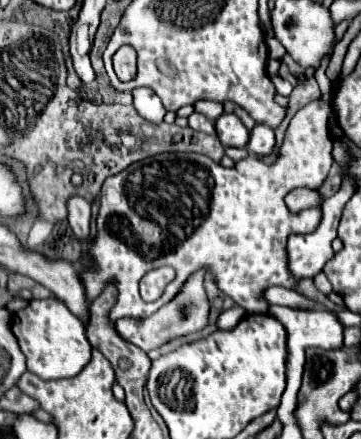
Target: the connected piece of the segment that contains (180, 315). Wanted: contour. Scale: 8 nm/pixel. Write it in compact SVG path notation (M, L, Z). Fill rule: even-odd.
M197 270L197 274L191 274L189 282L177 294L177 298L173 298L169 304L161 306L153 316L141 318L141 320L137 320L137 318L117 320L117 330L121 330L121 334L129 342L133 342L135 346L139 346L145 352L149 352L173 338L187 336L191 332L199 332L201 328L203 328L203 270Z

